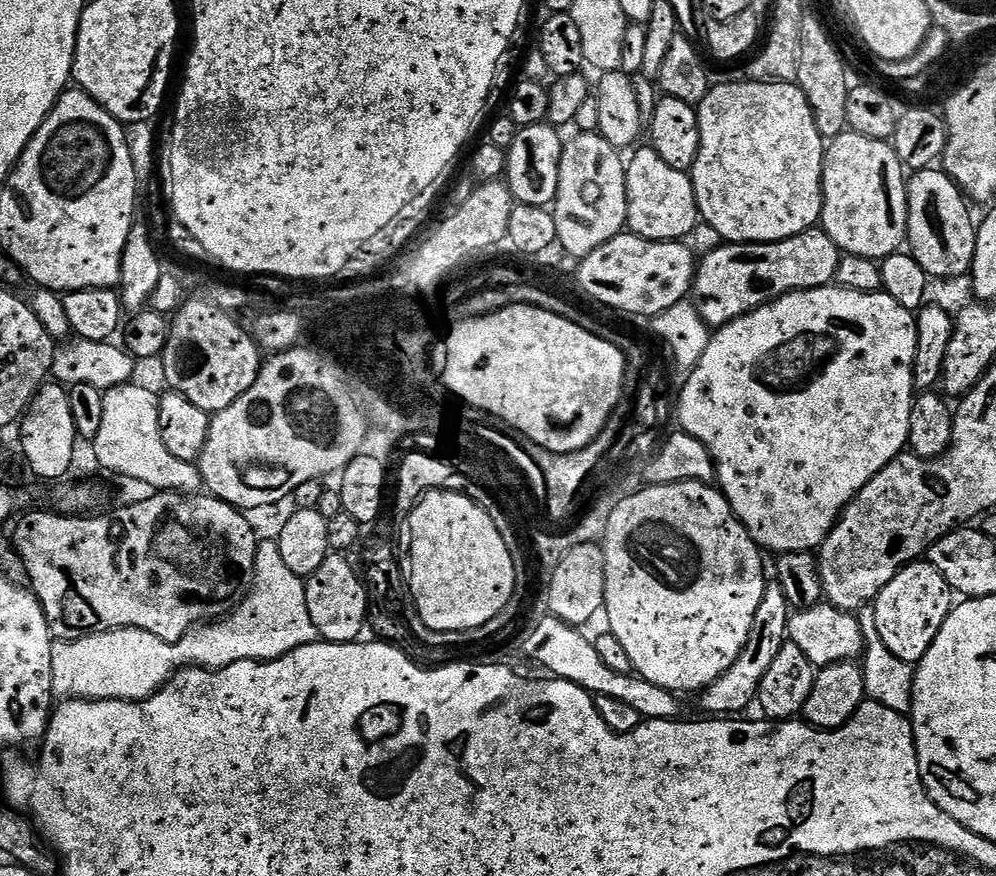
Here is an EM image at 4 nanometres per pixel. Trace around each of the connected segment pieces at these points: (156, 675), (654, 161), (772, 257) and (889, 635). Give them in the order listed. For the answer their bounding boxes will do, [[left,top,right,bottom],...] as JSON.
[[52,539,317,700],[626,146,701,241],[694,226,841,330],[874,558,954,666]]

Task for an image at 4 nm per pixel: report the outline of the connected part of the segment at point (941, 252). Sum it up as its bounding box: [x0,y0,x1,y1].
[906,166,977,280]

